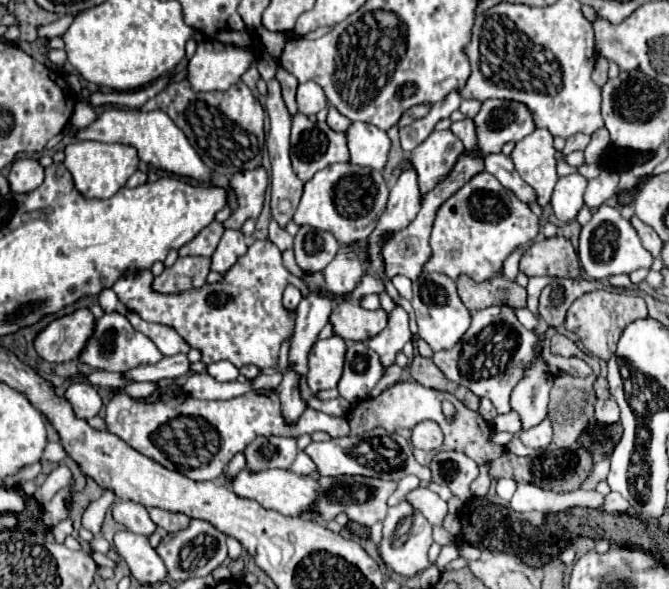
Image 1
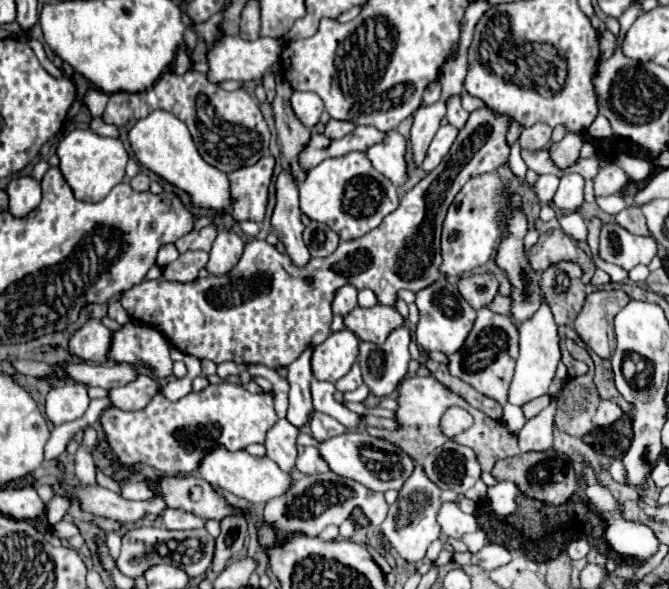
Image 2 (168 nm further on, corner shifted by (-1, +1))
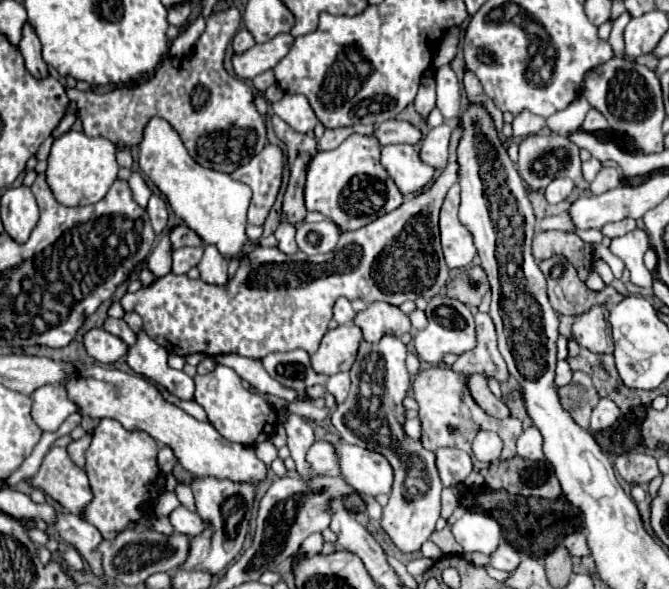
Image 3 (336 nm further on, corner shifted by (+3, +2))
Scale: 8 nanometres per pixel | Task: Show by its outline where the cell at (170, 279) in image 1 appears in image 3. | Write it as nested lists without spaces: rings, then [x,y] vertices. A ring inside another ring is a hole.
[[[182,247],[182,249],[176,249],[172,253],[172,273],[176,273],[176,275],[188,273],[192,267],[198,265],[202,253],[204,253],[204,247]]]

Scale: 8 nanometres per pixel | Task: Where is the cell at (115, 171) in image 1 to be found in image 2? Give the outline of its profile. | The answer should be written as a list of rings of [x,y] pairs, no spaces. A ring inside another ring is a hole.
[[[72,130],[68,136],[62,138],[56,150],[60,158],[60,172],[68,186],[74,192],[74,198],[84,202],[100,202],[106,194],[124,180],[124,168],[128,162],[128,152],[116,138],[104,138],[94,134],[92,130]]]

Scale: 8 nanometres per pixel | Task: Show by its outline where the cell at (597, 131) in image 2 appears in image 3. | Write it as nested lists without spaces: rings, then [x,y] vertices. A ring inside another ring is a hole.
[[[590,109],[584,123],[582,123],[582,129],[588,131],[588,133],[596,133],[596,131],[606,131],[608,129],[608,123],[606,123],[606,117],[596,111],[596,109]]]

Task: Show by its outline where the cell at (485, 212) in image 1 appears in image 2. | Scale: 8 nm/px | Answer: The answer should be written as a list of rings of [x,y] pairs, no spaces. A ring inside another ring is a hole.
[[[496,172],[480,174],[476,178],[470,178],[464,188],[456,194],[454,202],[448,208],[444,228],[442,228],[442,274],[446,276],[460,276],[468,274],[474,268],[482,266],[496,250],[500,230],[496,226],[496,214],[502,208],[500,204],[500,190],[502,180]]]

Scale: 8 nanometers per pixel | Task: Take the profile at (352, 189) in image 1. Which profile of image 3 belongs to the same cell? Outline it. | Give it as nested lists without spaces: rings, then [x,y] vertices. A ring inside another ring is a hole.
[[[352,135],[332,151],[318,151],[306,171],[304,205],[334,221],[342,231],[356,231],[402,205],[402,193],[380,165],[380,145],[374,137]]]

